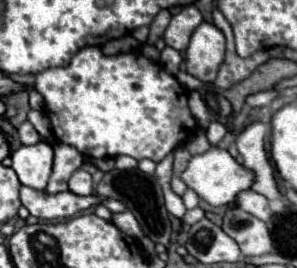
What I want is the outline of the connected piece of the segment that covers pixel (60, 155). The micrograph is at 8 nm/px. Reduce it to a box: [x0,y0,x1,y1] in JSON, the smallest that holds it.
[45,144,83,194]

